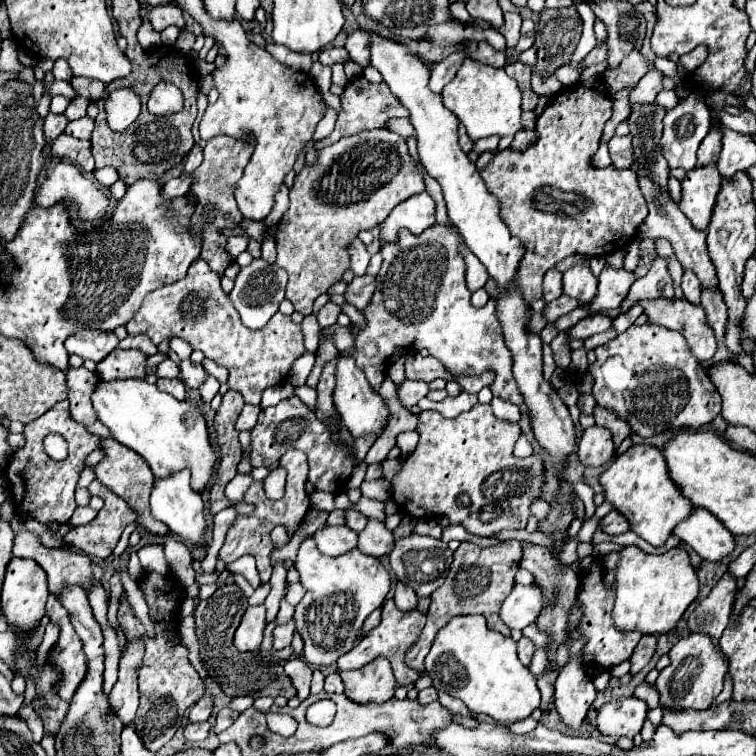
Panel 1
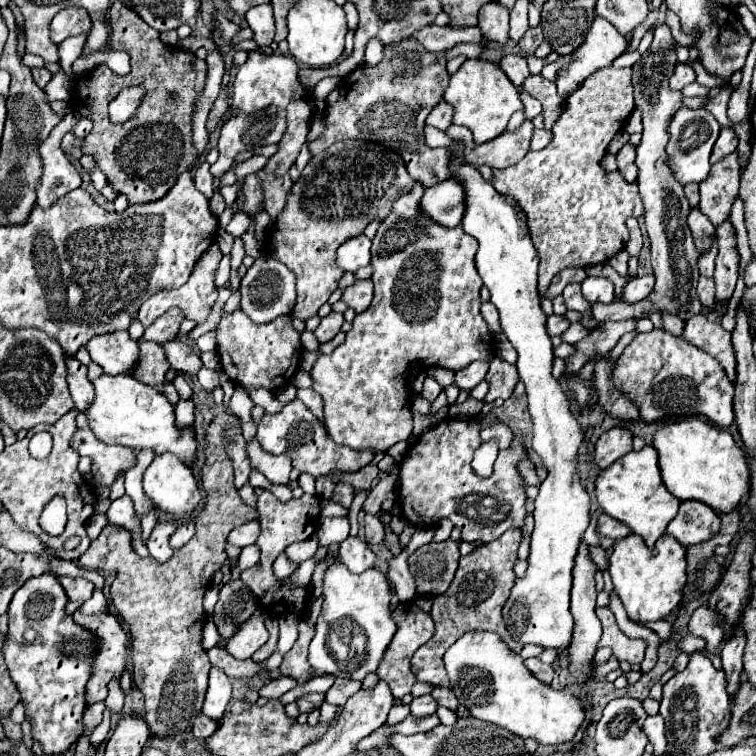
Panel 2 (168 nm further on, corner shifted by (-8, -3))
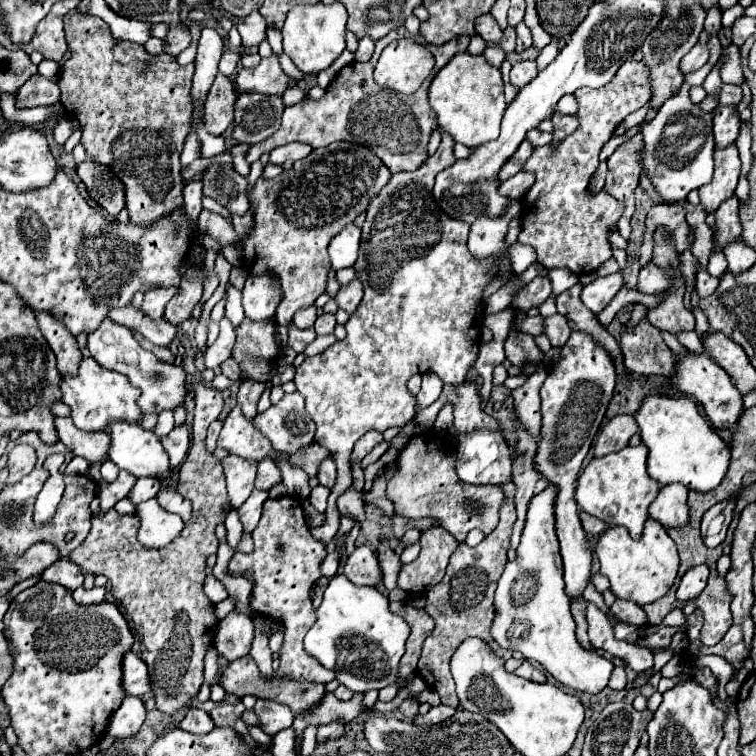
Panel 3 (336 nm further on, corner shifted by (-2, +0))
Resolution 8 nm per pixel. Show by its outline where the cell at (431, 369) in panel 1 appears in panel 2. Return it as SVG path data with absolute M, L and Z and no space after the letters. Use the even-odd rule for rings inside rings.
M472 362L468 364L464 370L458 370L456 372L456 384L462 388L462 390L470 390L474 388L480 380L484 380L488 372L488 364L486 362Z

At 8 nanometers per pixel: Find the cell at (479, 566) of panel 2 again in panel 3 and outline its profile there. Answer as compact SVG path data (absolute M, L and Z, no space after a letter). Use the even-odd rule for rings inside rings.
M506 495L504 503L500 507L498 527L490 535L486 535L486 539L476 547L468 547L466 543L460 543L456 547L456 551L450 555L444 579L426 593L426 607L424 609L436 621L436 629L424 641L422 655L418 661L418 675L426 681L428 689L438 691L444 705L450 705L450 707L458 705L458 697L454 691L454 679L450 673L450 659L452 659L456 647L464 639L478 637L484 643L488 643L496 651L498 657L502 657L502 659L512 657L512 653L508 649L498 647L498 643L492 639L490 625L494 619L494 605L492 605L494 589L496 589L496 581L502 575L504 565L508 561L506 551L510 547L510 535L512 535L514 521L516 521L514 499Z

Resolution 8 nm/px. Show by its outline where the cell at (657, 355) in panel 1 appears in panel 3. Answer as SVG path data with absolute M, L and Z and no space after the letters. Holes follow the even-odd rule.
M686 353L682 359L676 359L676 375L672 377L672 383L674 383L674 387L678 387L688 397L694 397L704 407L704 413L708 415L710 423L716 429L732 427L744 411L742 393L734 387L732 379L726 375L726 371L704 353L702 355Z

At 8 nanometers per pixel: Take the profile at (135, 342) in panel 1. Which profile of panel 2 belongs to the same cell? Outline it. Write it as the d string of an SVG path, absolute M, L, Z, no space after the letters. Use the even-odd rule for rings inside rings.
M172 308L164 316L160 316L152 326L148 326L144 330L142 340L152 340L156 344L164 344L166 340L170 342L170 340L174 340L174 336L176 336L178 326L180 326L182 320L184 320L182 312L176 310L176 308Z

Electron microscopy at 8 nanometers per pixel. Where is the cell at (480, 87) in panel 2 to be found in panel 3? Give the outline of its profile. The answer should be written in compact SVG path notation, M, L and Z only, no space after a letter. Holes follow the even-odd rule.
M458 53L454 55L432 79L428 89L428 101L438 115L438 125L444 133L452 135L456 143L470 149L498 139L500 121L506 109L504 85L500 69L492 67L484 55Z

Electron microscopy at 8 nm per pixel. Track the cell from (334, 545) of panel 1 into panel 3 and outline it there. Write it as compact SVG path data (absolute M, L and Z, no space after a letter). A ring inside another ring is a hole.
M358 547L346 561L344 575L358 587L378 587L382 583L382 569L368 547Z

